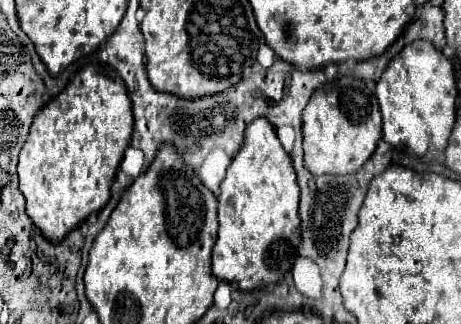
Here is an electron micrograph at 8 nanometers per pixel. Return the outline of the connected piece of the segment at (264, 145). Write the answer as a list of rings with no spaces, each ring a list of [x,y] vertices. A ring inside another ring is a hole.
[[[267,118],[253,120],[245,130],[245,140],[218,196],[218,236],[213,246],[213,274],[219,280],[237,282],[241,290],[277,284],[295,262],[299,242],[289,242],[299,230],[299,186],[291,156],[283,150],[275,128]],[[277,242],[277,248],[271,248]]]

